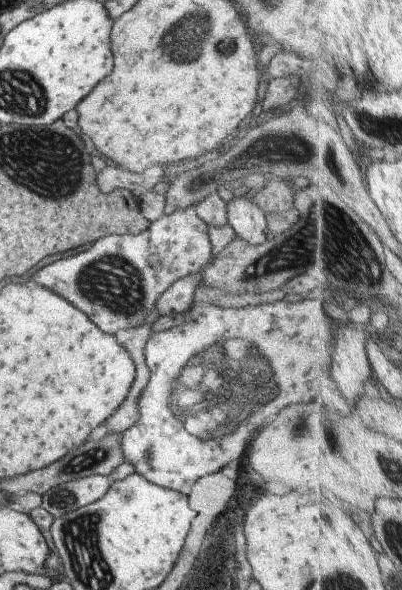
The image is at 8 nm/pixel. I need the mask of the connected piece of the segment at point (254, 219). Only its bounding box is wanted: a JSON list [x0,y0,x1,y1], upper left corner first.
[227,196,269,246]

